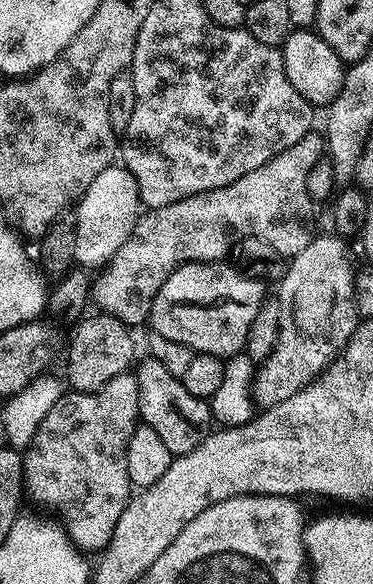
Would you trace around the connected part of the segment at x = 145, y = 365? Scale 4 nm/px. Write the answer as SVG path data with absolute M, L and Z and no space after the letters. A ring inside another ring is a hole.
M147 356L145 360L139 360L136 365L136 376L138 379L138 416L141 424L152 427L152 431L156 431L156 435L160 435L160 440L164 443L164 447L168 447L168 451L172 455L181 455L192 451L196 447L200 447L200 443L204 443L204 439L210 436L212 432L210 401L192 395L188 391L188 387L184 387L182 378L172 375L164 367L163 363L158 362L156 358Z

